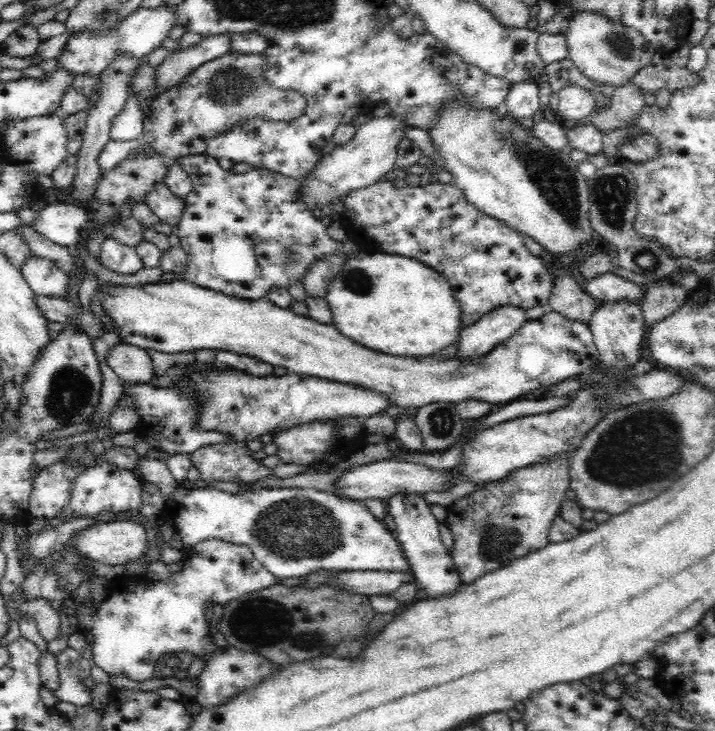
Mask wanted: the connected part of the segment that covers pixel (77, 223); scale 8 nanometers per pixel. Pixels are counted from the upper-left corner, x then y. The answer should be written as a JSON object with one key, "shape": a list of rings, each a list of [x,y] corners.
{"shape":[[[64,200],[55,201],[38,210],[30,226],[50,242],[70,247],[80,240],[80,232],[86,228],[88,216],[86,207]]]}

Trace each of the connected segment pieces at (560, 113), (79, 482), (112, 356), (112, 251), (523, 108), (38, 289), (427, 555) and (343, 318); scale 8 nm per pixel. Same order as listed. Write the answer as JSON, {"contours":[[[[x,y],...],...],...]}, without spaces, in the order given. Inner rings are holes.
{"contours":[[[[566,86],[557,94],[559,95],[559,104],[553,115],[566,127],[576,125],[590,115],[592,110],[595,110],[594,95],[580,86]]],[[[102,463],[100,466],[93,465],[76,476],[70,486],[70,498],[62,506],[58,514],[60,523],[84,518],[95,517],[100,513],[114,513],[116,516],[121,512],[141,509],[143,500],[143,482],[138,479],[132,470],[124,470],[112,463]]],[[[117,343],[108,352],[106,363],[116,376],[132,384],[147,383],[156,376],[147,350],[130,344]]],[[[107,236],[101,243],[100,263],[116,274],[134,274],[143,266],[137,250]]],[[[526,78],[524,82],[512,85],[504,102],[507,112],[516,118],[534,116],[542,110],[540,105],[538,78]]],[[[30,252],[20,267],[20,272],[36,295],[64,297],[67,292],[69,276],[53,260]]],[[[400,492],[387,498],[386,514],[394,518],[396,538],[404,551],[404,556],[412,567],[413,577],[418,588],[424,590],[430,598],[444,597],[451,594],[463,584],[460,580],[450,552],[442,545],[438,534],[439,521],[434,517],[431,504],[424,500],[422,494]]],[[[362,251],[360,254],[356,254],[356,258],[348,258],[340,272],[335,274],[335,278],[330,282],[330,287],[326,292],[324,300],[332,314],[331,325],[342,335],[346,335],[346,337],[350,338],[353,342],[359,343],[369,350],[390,354],[392,357],[434,356],[437,351],[458,341],[459,334],[462,333],[461,308],[460,303],[456,300],[456,292],[453,291],[453,288],[449,286],[447,280],[445,280],[438,271],[432,269],[432,267],[428,267],[426,263],[418,261],[418,259],[404,257],[404,255]]]]}

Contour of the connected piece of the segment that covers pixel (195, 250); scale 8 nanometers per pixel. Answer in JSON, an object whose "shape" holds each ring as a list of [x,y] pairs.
{"shape":[[[207,153],[198,156],[188,154],[171,162],[180,165],[180,169],[188,173],[192,183],[192,190],[184,198],[184,210],[177,233],[181,240],[180,247],[187,252],[188,262],[184,273],[166,273],[160,281],[162,283],[188,281],[228,297],[258,301],[270,288],[288,288],[288,284],[300,280],[307,274],[312,262],[326,254],[358,252],[358,245],[351,240],[338,242],[328,236],[327,227],[312,215],[304,201],[300,201],[297,179],[268,169],[252,169],[242,173],[227,171],[220,167],[217,159],[209,157]]]}

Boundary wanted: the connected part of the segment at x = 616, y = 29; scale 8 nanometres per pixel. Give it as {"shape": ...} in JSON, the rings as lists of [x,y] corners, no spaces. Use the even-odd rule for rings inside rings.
{"shape":[[[582,11],[574,13],[565,32],[569,56],[567,60],[582,72],[596,86],[606,85],[618,88],[632,82],[632,77],[648,66],[659,53],[650,41],[646,40],[636,28],[613,21],[604,13]]]}

